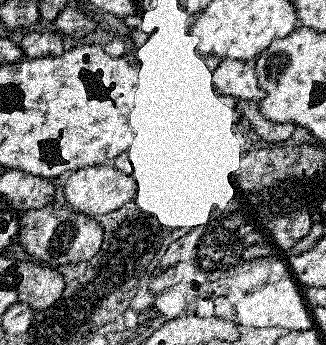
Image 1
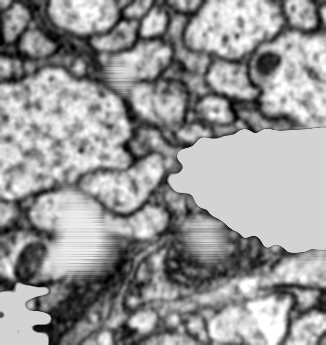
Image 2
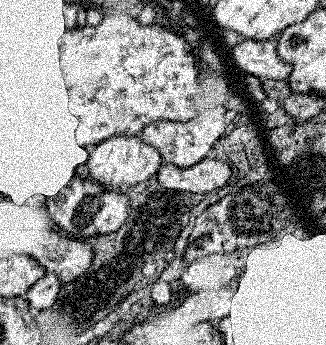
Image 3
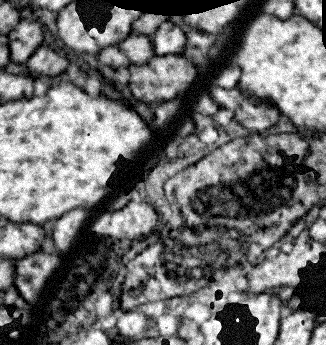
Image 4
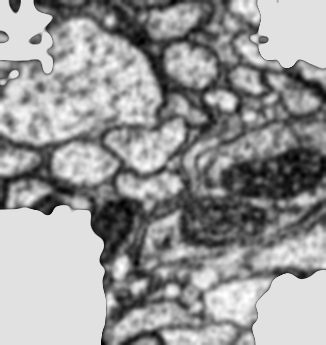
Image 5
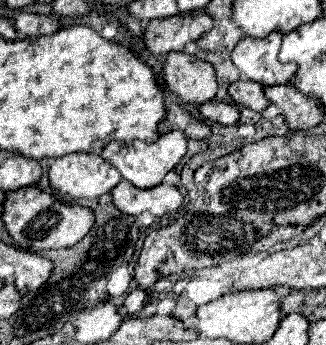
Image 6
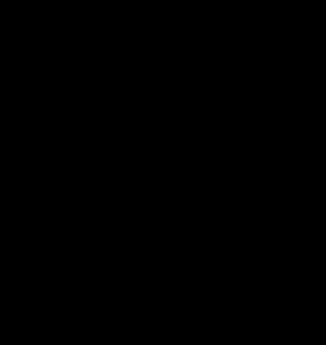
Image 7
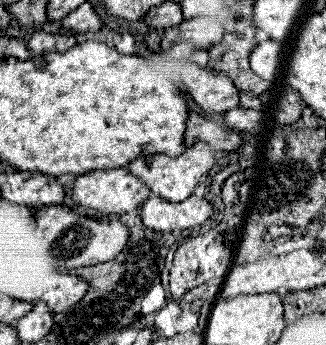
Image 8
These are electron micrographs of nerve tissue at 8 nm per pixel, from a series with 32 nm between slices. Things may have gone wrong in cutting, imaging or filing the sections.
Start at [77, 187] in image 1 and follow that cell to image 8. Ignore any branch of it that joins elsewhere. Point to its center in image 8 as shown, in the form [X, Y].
[116, 191]

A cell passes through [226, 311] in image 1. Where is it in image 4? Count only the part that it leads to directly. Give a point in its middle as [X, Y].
[190, 331]

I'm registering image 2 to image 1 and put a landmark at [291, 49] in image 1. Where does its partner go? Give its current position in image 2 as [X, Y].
[278, 50]

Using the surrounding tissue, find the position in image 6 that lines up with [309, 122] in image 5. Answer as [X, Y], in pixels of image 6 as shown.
[307, 136]

